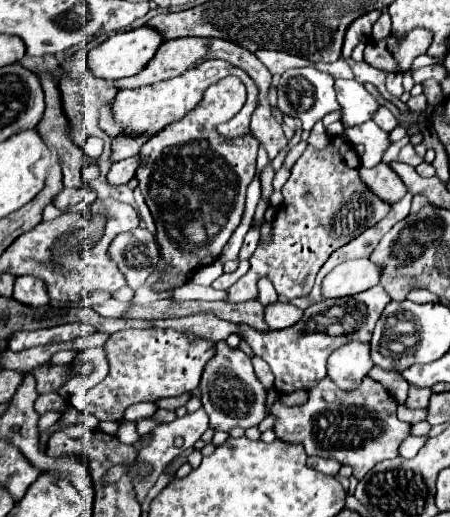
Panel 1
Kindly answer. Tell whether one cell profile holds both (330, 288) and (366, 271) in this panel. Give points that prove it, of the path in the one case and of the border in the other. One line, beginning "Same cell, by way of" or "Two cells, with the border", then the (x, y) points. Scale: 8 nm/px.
Same cell, by way of (348, 281)

